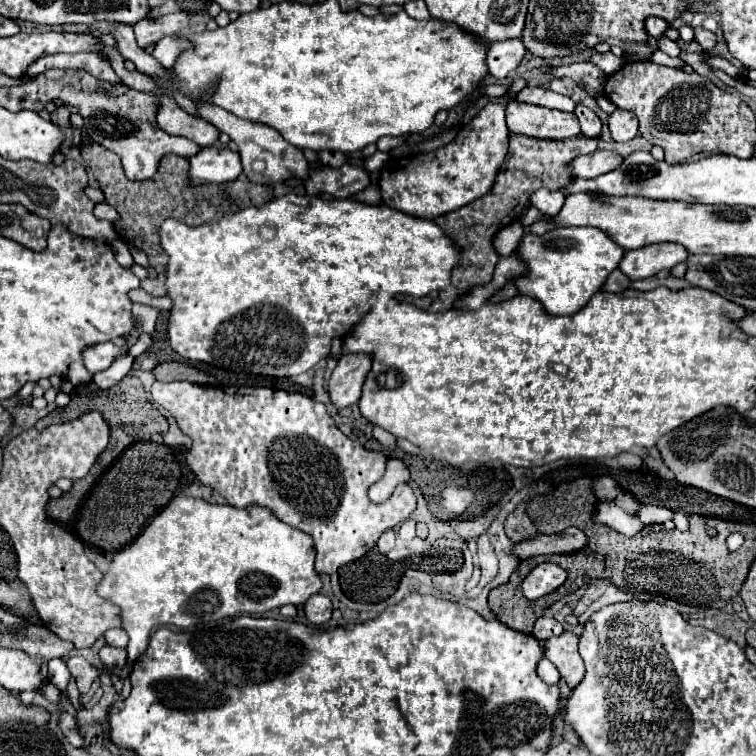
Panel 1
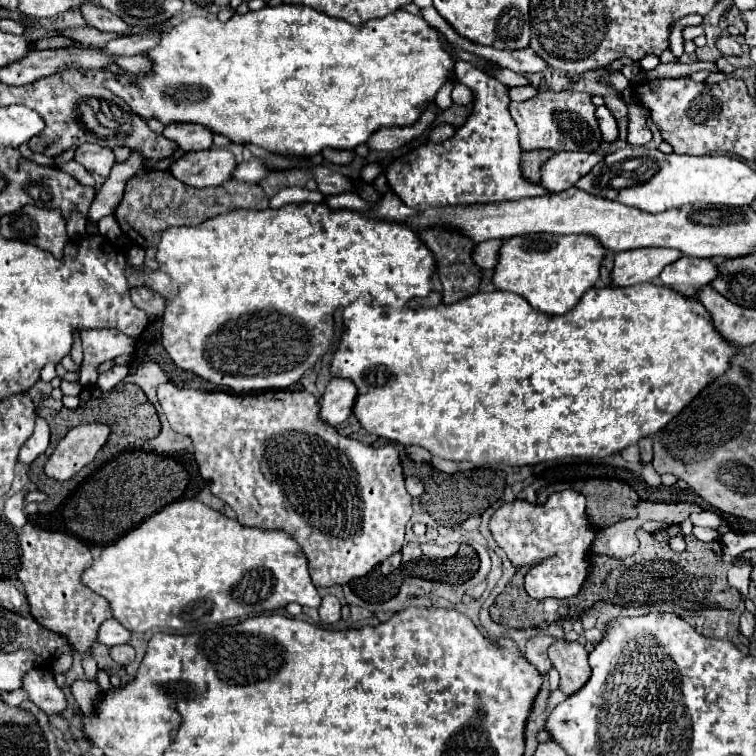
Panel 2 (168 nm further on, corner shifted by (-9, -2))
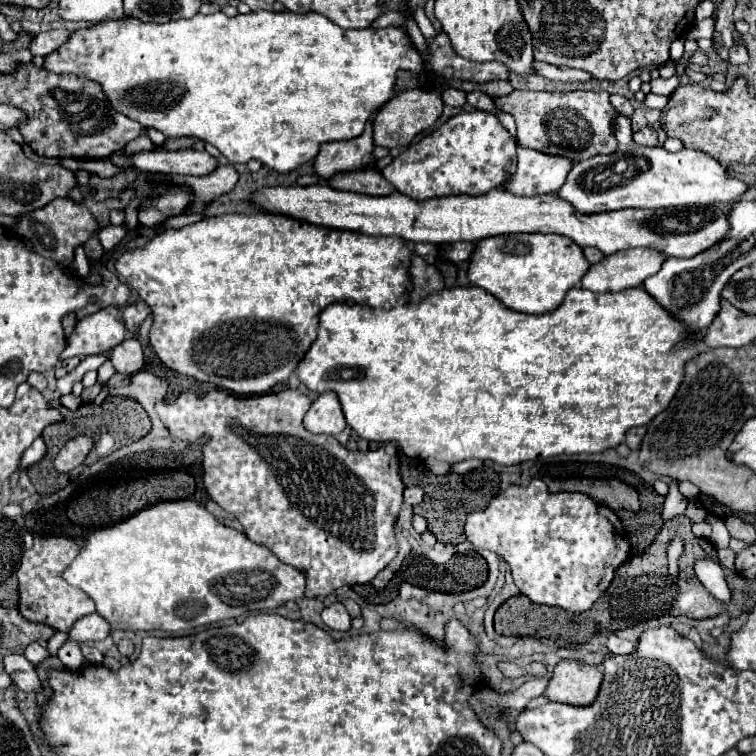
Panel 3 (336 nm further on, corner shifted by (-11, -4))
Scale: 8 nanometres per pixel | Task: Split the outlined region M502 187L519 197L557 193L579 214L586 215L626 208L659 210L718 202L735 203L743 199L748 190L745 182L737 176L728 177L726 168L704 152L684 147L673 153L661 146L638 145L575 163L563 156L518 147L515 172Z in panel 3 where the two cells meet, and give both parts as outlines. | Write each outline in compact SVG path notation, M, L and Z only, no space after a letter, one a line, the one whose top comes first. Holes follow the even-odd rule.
M633 145L628 148L617 149L617 152L611 154L599 154L572 163L572 168L567 174L567 178L559 191L556 193L559 198L565 200L573 206L579 214L595 214L622 209L651 209L659 210L663 208L686 207L696 205L712 205L718 202L735 203L743 199L748 190L745 182L736 177L730 178L726 174L726 168L707 156L704 152L691 150L684 147L677 152L665 150L661 146L646 147Z
M518 147L515 172L502 187L519 197L553 195L562 187L571 168L571 160L566 157Z

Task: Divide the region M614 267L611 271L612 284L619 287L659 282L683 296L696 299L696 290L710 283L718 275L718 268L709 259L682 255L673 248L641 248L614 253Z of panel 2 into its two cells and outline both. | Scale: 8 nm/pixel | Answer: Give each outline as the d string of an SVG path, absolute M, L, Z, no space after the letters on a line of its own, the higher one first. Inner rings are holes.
M641 248L626 252L614 253L614 267L611 271L612 284L619 287L634 286L635 284L658 282L658 275L669 264L682 258L682 252L673 248Z
M682 255L658 275L658 282L683 296L696 299L696 290L710 283L718 275L718 268L709 259Z

